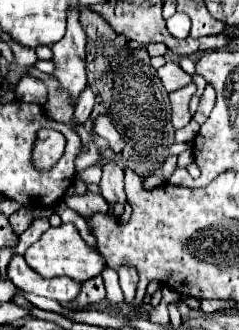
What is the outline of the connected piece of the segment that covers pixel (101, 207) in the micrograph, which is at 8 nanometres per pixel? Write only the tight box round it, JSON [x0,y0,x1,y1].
[65,193,109,219]

